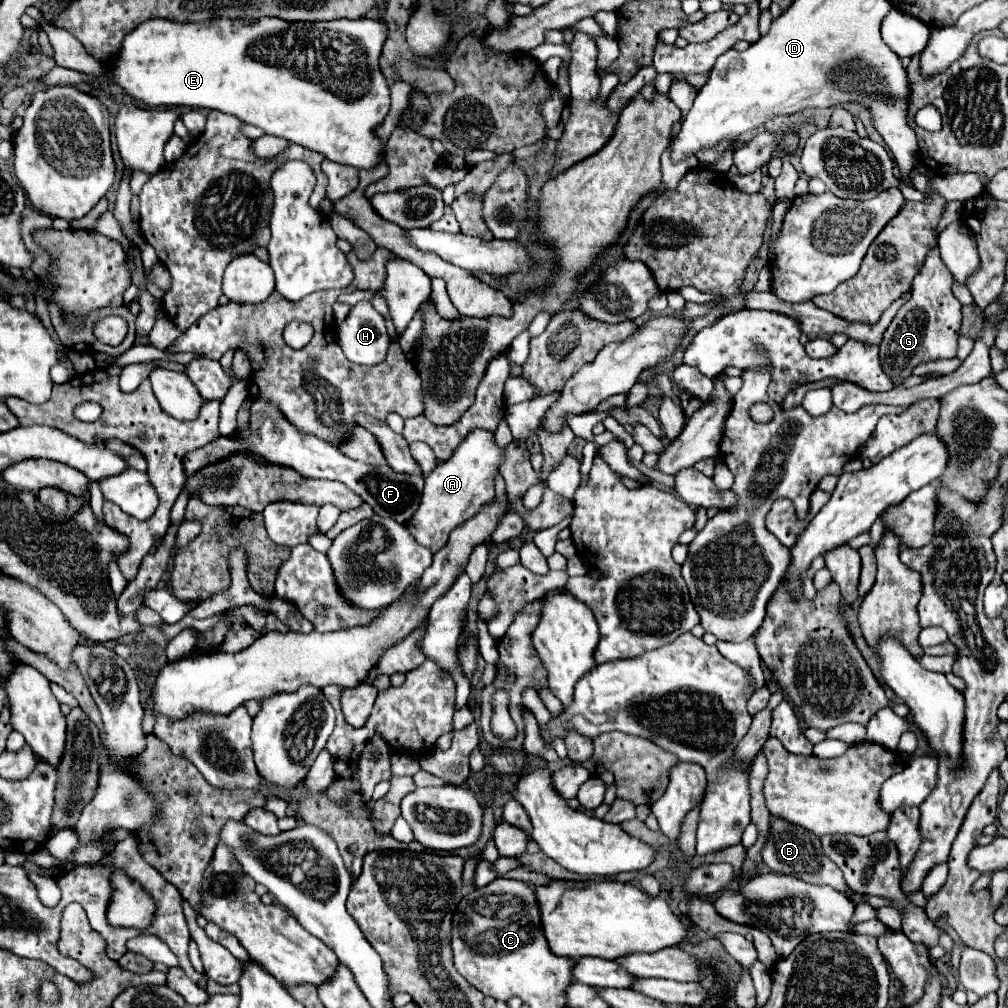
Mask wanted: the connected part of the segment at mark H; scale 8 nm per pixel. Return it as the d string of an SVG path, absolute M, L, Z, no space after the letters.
M362 300L360 304L352 306L346 320L338 326L336 340L350 362L378 364L386 358L386 322L372 306L372 300Z

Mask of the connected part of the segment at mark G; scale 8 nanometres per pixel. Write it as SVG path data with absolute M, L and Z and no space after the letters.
M932 248L926 256L922 272L912 282L912 298L898 310L880 344L882 368L888 376L892 376L894 386L898 386L904 376L910 376L912 368L920 362L956 356L962 304L952 294L952 282L954 278L942 262L940 250Z

